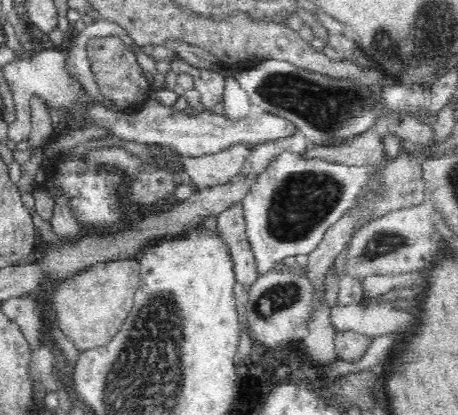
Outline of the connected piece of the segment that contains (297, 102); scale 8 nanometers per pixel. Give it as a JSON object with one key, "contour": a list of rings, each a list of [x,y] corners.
{"contour":[[[266,59],[249,61],[237,75],[241,89],[247,92],[250,103],[260,105],[263,111],[270,111],[290,119],[307,139],[309,144],[317,147],[336,148],[346,144],[351,138],[375,128],[377,120],[384,115],[392,114],[383,97],[381,87],[378,85],[367,85],[359,83],[350,77],[331,77],[322,73],[301,69],[292,63],[278,60]]]}

